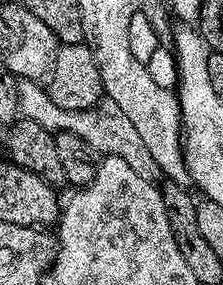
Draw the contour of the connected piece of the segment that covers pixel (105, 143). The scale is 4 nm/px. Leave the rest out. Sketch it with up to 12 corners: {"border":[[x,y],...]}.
{"border":[[22,80],[19,115],[78,134],[100,156],[122,158],[145,181],[162,175],[116,102],[64,110]]}

